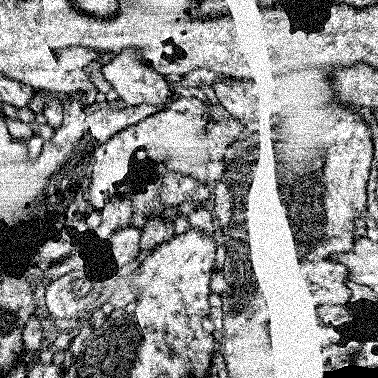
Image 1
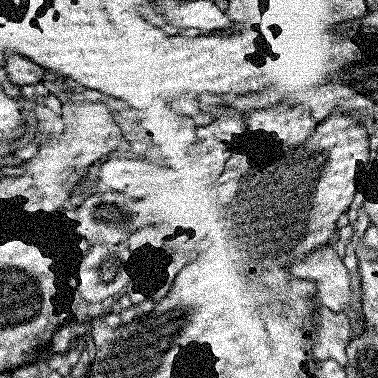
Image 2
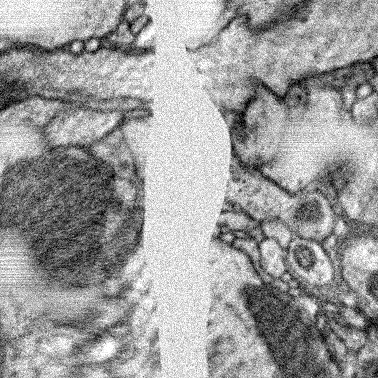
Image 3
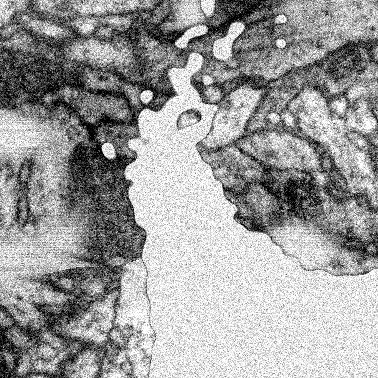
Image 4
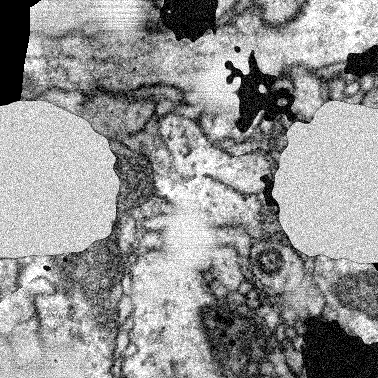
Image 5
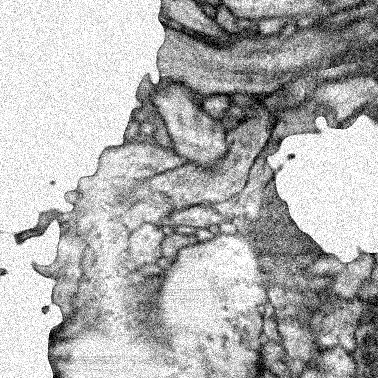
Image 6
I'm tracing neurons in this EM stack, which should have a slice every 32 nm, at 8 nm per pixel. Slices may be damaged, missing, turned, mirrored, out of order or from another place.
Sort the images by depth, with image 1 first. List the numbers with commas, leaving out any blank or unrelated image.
1, 5, 3, 2, 6, 4

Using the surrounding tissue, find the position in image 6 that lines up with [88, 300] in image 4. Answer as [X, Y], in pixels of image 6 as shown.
[287, 277]

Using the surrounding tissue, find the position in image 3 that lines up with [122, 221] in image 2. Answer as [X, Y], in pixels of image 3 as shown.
[298, 217]

